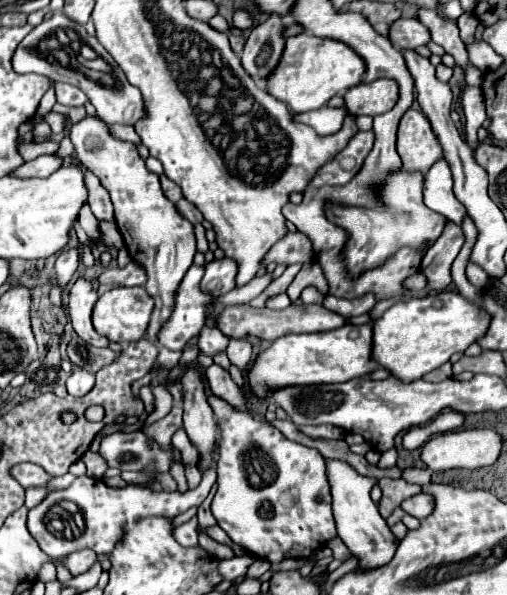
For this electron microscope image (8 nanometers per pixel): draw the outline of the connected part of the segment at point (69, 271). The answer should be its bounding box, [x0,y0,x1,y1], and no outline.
[55,248,80,286]

